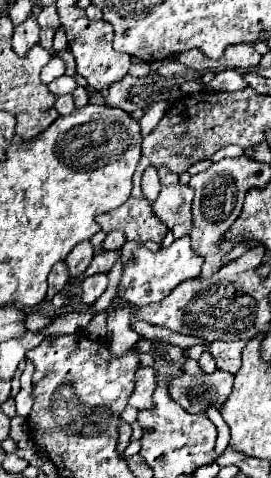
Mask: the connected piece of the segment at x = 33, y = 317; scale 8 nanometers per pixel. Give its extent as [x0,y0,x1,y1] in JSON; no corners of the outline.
[26,313,52,331]

